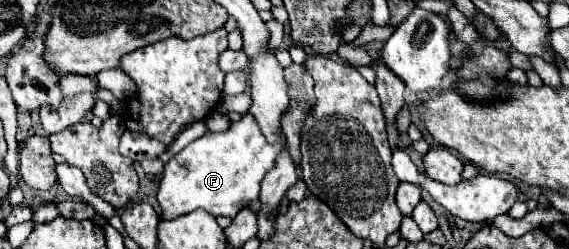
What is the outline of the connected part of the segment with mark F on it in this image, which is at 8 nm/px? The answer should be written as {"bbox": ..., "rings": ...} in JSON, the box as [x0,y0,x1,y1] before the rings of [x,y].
{"bbox":[158,113,284,219],"rings":[[[246,113],[240,121],[232,123],[230,131],[226,133],[206,133],[204,137],[192,141],[190,145],[186,145],[176,157],[172,157],[166,165],[164,165],[164,173],[162,173],[162,181],[158,185],[158,205],[162,209],[162,219],[176,219],[180,215],[192,213],[196,209],[204,209],[210,215],[218,217],[234,217],[240,209],[244,209],[250,201],[258,199],[260,195],[260,181],[264,179],[264,175],[276,165],[276,157],[280,155],[280,149],[284,149],[284,145],[274,143],[270,145],[266,141],[266,137],[262,135],[260,127],[256,125],[256,119]]]}

